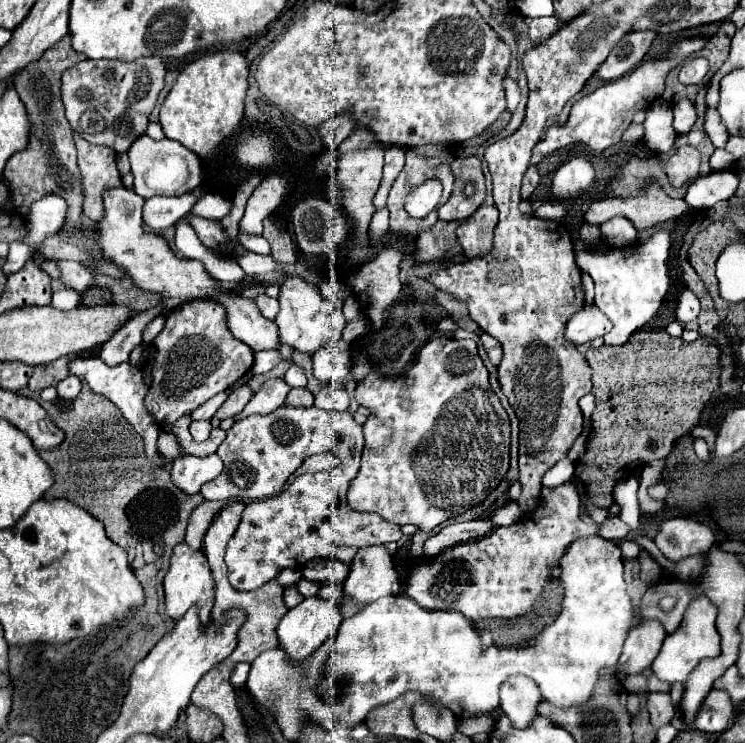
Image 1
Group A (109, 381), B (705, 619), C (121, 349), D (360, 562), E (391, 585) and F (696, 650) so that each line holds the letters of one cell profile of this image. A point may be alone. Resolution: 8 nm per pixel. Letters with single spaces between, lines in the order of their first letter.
A
B F
C
D E

